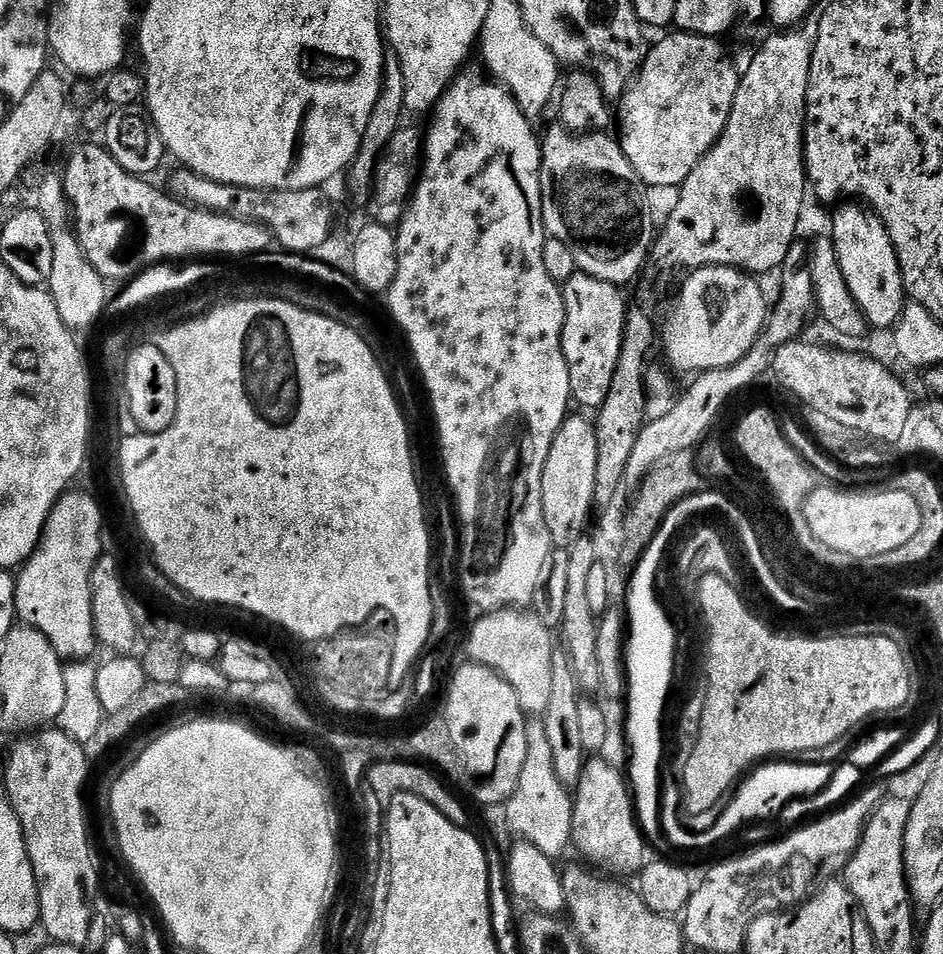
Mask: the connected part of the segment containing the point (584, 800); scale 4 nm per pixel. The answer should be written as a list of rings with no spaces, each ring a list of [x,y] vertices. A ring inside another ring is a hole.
[[[592,758],[585,763],[581,782],[574,789],[572,844],[580,847],[586,859],[604,868],[636,874],[646,863],[646,837],[634,811],[634,796],[625,773],[600,759],[604,758]]]

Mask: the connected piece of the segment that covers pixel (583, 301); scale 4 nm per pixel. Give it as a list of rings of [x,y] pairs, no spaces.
[[[577,270],[570,279],[562,286],[564,293],[564,325],[562,326],[562,354],[566,358],[566,366],[570,370],[570,384],[572,386],[572,398],[578,405],[584,408],[598,410],[606,402],[606,394],[610,394],[610,382],[614,382],[614,370],[618,370],[618,354],[622,354],[622,338],[624,337],[624,327],[628,321],[629,301],[624,301],[624,296],[619,287],[610,282],[602,282],[602,278],[594,278],[590,274]]]

